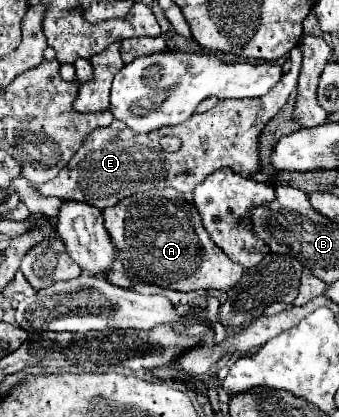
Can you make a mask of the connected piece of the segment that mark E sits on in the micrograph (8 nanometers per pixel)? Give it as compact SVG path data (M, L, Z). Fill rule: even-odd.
M291 50L291 70L261 98L245 100L219 100L211 110L203 114L193 114L189 120L177 126L163 126L149 134L137 134L127 128L121 120L113 120L111 126L95 130L85 138L81 150L69 160L69 164L57 174L57 178L33 186L43 196L57 196L75 202L93 204L99 210L115 206L121 198L171 186L183 194L191 194L197 184L201 184L209 174L221 168L233 168L243 178L261 172L259 162L259 136L265 124L283 108L289 94L297 88L297 78L301 70L301 52ZM161 134L177 134L183 144L181 150L167 154L159 146Z

